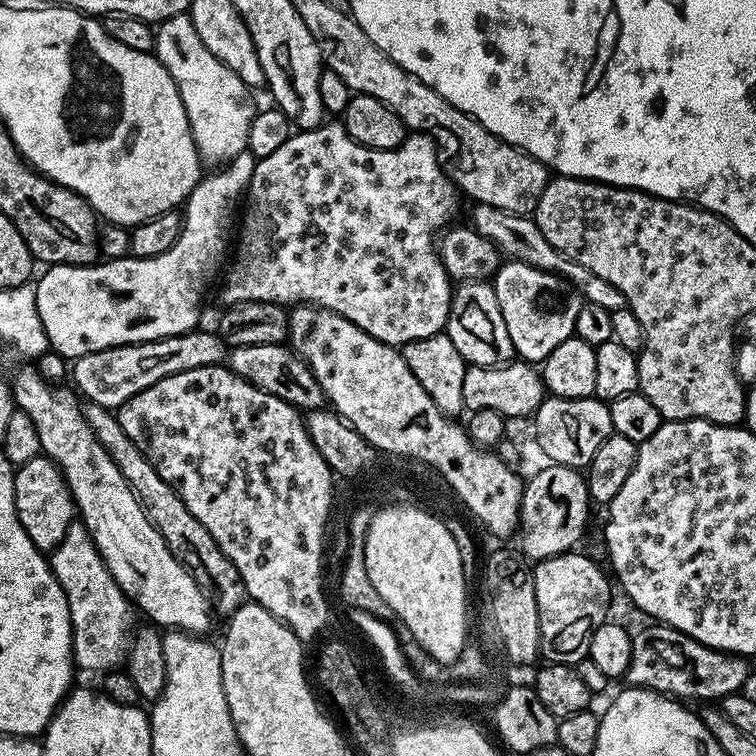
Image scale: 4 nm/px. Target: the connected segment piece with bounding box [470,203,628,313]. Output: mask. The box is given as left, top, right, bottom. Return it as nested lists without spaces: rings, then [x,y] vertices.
[[[473,203],[471,207],[470,227],[478,234],[490,238],[490,242],[494,242],[494,246],[500,249],[505,257],[521,260],[523,264],[529,264],[543,272],[555,272],[557,276],[563,276],[576,287],[576,291],[587,303],[594,306],[606,306],[608,312],[612,313],[614,310],[622,310],[628,306],[626,294],[622,294],[622,290],[618,290],[618,286],[610,286],[610,282],[606,282],[606,278],[598,278],[598,274],[594,274],[594,270],[586,270],[586,266],[578,266],[578,262],[574,262],[563,256],[558,250],[554,250],[554,246],[550,246],[550,242],[546,242],[542,230],[538,230],[535,219],[531,215],[498,210],[498,206],[478,203]]]

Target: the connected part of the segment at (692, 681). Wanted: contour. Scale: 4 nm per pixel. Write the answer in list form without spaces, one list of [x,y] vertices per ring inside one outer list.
[[[652,622],[649,628],[644,628],[640,633],[632,636],[632,653],[626,680],[633,688],[648,688],[652,692],[662,692],[665,696],[683,698],[685,701],[719,702],[725,696],[735,696],[743,689],[740,687],[748,680],[748,664],[749,661],[743,656],[717,652],[716,649],[707,648],[705,644],[700,644],[668,624]]]

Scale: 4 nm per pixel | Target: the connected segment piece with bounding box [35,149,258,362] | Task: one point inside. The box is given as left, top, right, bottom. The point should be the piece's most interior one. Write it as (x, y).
(84, 308)

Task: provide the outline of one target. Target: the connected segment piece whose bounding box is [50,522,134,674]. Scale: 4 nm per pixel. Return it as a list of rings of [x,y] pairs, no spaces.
[[[73,522],[66,538],[50,554],[52,573],[66,594],[72,623],[72,658],[77,669],[103,674],[123,665],[133,631],[134,605],[114,582],[110,570],[102,562],[86,526]]]

